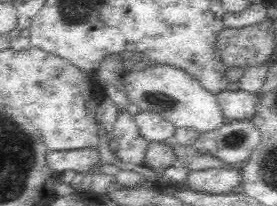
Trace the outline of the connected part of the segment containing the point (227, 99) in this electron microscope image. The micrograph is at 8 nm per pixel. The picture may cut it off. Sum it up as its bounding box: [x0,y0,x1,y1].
[217,90,257,121]

